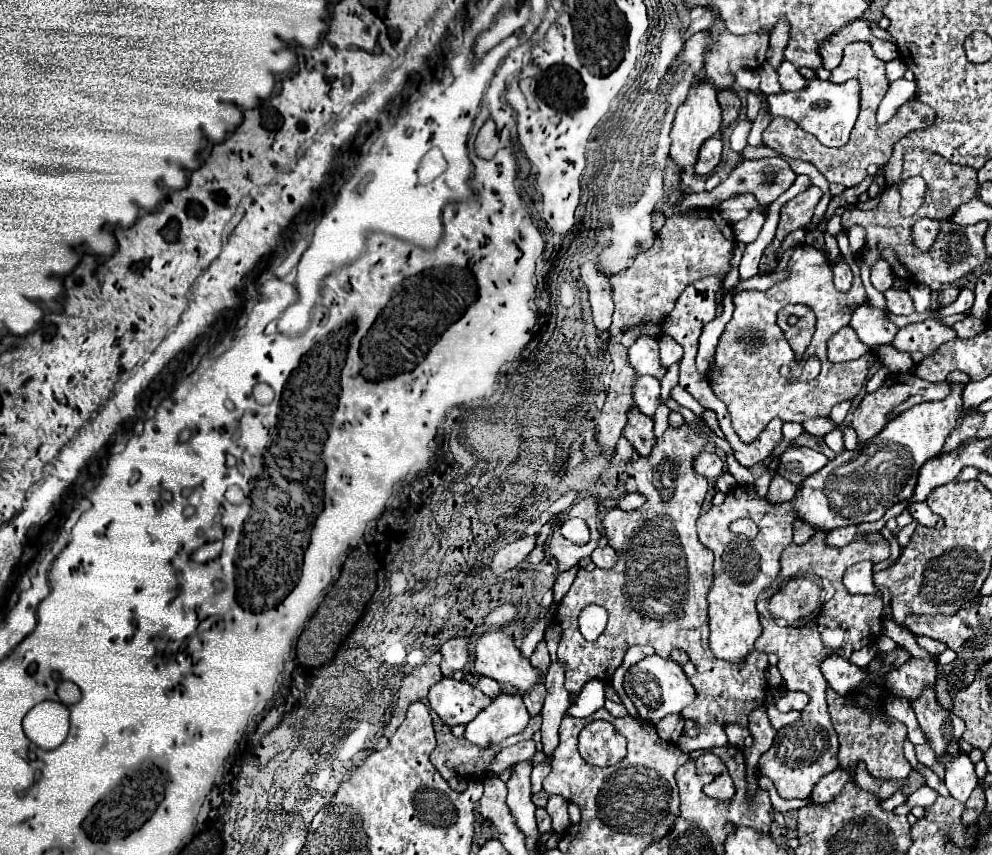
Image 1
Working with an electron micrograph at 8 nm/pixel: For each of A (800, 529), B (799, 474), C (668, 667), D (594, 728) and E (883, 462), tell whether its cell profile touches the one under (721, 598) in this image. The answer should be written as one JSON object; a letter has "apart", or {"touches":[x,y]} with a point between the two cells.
{"A":{"touches":[792,530]},"B":"apart","C":"apart","D":"apart","E":{"touches":[793,510]}}

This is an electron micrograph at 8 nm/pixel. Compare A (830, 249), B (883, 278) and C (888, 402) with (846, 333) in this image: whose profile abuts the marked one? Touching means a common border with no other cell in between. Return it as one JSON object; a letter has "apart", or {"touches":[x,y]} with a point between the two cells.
{"A":"apart","B":"apart","C":"apart"}

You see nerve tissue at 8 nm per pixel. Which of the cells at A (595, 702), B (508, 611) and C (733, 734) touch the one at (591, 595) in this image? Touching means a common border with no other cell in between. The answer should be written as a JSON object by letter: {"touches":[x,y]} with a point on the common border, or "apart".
{"A":{"touches":[589,681]},"B":"apart","C":{"touches":[736,724]}}

